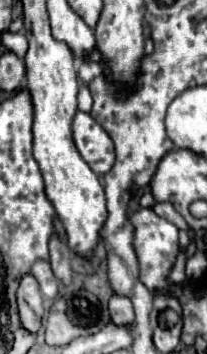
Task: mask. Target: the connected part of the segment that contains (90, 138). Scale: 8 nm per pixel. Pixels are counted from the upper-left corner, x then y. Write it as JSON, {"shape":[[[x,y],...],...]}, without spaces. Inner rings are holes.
{"shape":[[[77,112],[73,120],[73,140],[77,144],[79,154],[91,166],[91,170],[99,176],[111,170],[115,164],[113,140],[105,132],[101,124],[97,124],[91,114]]]}

